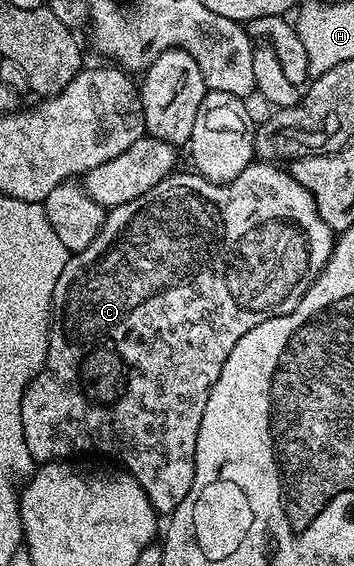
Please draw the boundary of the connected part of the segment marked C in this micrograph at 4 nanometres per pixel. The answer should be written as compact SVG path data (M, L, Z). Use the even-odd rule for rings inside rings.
M253 163L236 179L224 185L210 182L195 171L176 171L162 179L162 183L150 187L146 195L138 195L138 199L130 199L130 203L113 205L107 210L104 226L102 231L98 231L94 243L71 254L62 275L58 275L58 287L54 287L52 300L52 334L48 340L48 358L44 368L32 378L22 395L22 431L33 462L59 461L71 458L71 453L80 453L83 449L101 449L117 457L124 464L121 466L134 479L138 479L157 514L171 515L178 503L186 499L194 483L196 444L198 427L202 427L202 411L206 411L206 399L210 399L210 391L214 383L218 383L218 375L222 375L222 367L226 359L230 359L234 343L238 343L238 339L242 339L242 335L246 335L246 331L258 323L290 315L290 311L302 303L302 295L306 295L306 291L332 258L334 231L322 219L310 191L294 180L291 172L284 170L283 173L280 169L283 168L272 163Z

